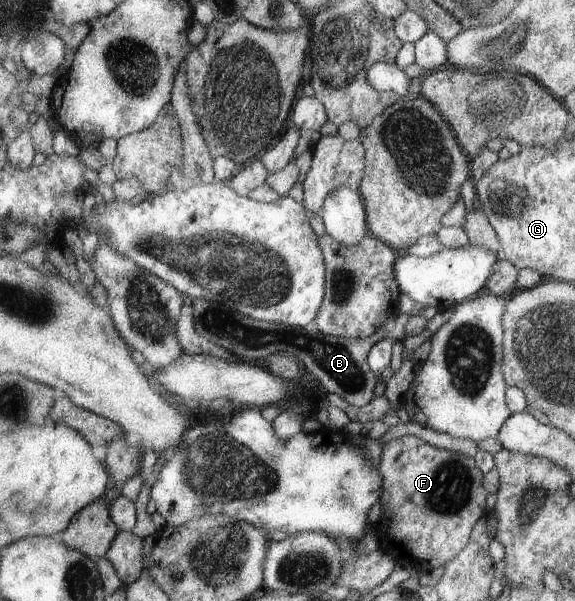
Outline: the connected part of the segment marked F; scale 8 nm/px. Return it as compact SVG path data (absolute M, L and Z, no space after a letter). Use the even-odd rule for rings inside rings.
M416 435L401 436L400 438L391 440L385 444L383 457L380 461L380 470L381 475L384 477L380 500L382 517L384 517L382 526L384 526L384 528L376 528L376 532L378 532L378 536L380 536L380 548L382 548L382 550L388 550L390 556L394 556L394 558L400 562L400 565L415 566L418 571L426 571L428 569L438 568L438 566L445 566L469 546L471 534L476 523L489 513L486 510L486 498L488 498L489 492L486 490L483 481L485 474L482 472L481 468L478 468L477 462L464 453L438 448Z

